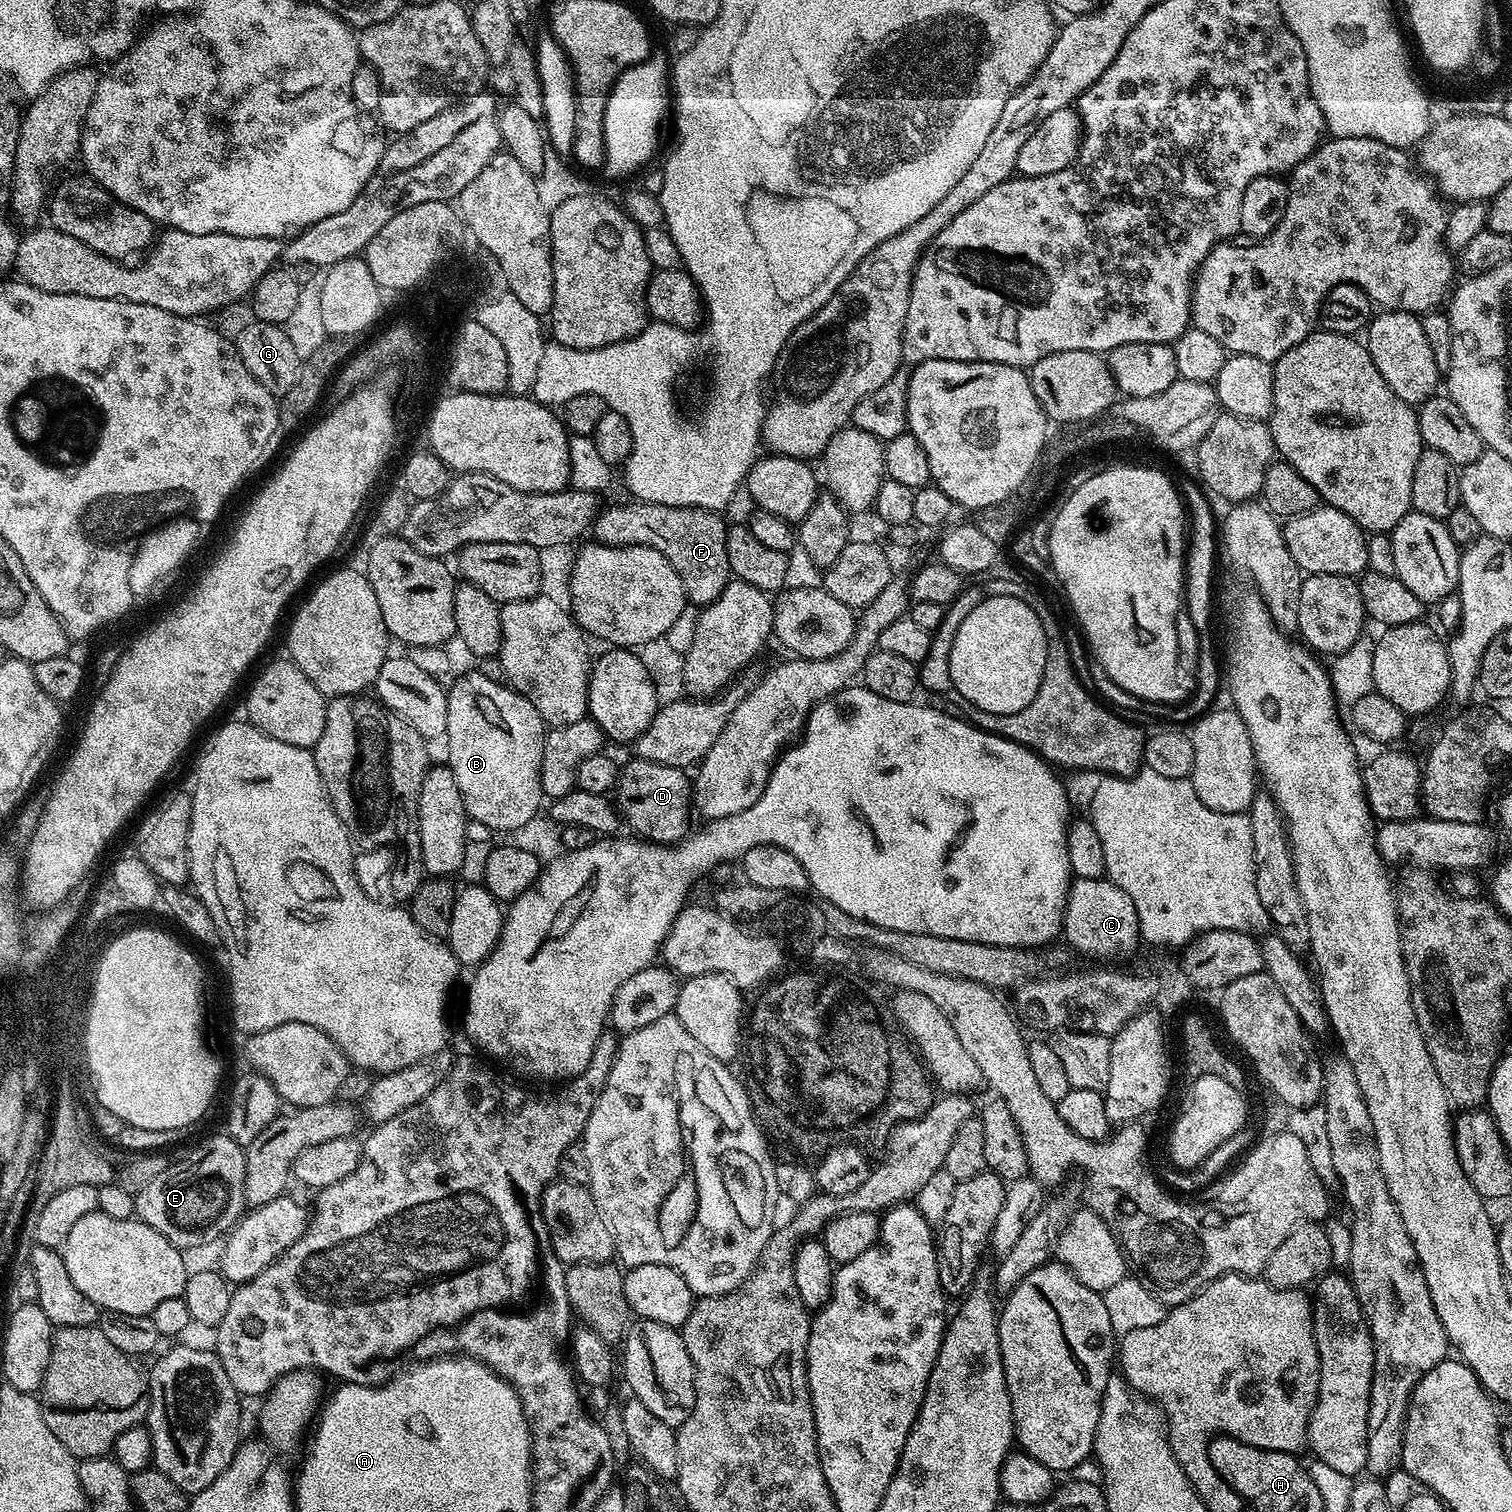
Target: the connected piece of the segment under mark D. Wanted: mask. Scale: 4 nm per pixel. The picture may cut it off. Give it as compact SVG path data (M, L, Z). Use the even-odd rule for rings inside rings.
M639 758L621 767L620 777L616 779L614 803L623 823L633 828L637 837L653 844L675 846L689 835L688 808L693 807L692 784L690 776L683 768L666 766Z

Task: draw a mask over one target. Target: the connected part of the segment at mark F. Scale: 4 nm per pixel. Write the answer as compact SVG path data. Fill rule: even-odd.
M628 502L632 504L612 504L603 509L596 517L595 524L590 532L599 543L609 544L611 548L628 548L631 544L641 544L647 548L658 550L678 570L678 578L682 578L682 586L686 586L686 594L693 605L703 606L714 602L718 594L728 585L732 576L730 562L726 558L726 534L728 528L724 524L724 516L715 512L708 512L704 508L671 508L661 504L642 504L639 502Z

